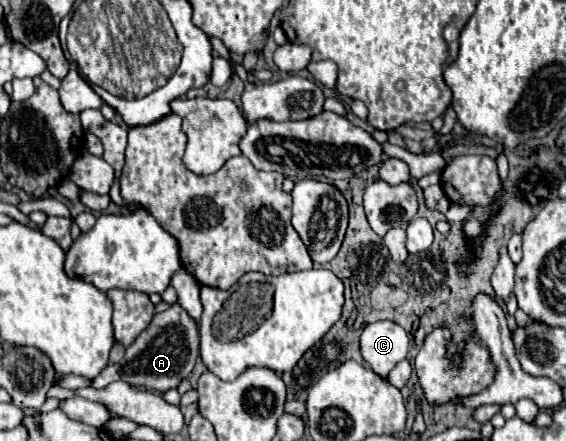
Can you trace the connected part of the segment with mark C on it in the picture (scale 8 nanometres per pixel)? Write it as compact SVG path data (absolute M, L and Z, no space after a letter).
M392 321L370 323L360 335L362 357L380 377L388 377L394 365L406 357L408 343L406 331Z

